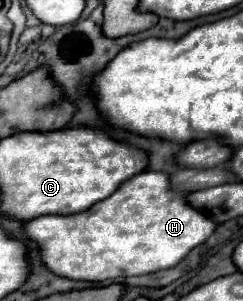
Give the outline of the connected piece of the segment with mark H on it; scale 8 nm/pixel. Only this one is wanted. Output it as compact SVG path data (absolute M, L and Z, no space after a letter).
M144 171L130 181L122 183L116 193L108 199L98 201L90 209L74 215L42 215L26 223L26 233L40 245L42 261L46 267L68 279L82 281L104 281L130 275L146 275L158 269L154 267L176 267L194 247L202 245L214 231L214 223L206 213L198 211L188 203L188 193L172 193L168 189L168 173L164 171Z

